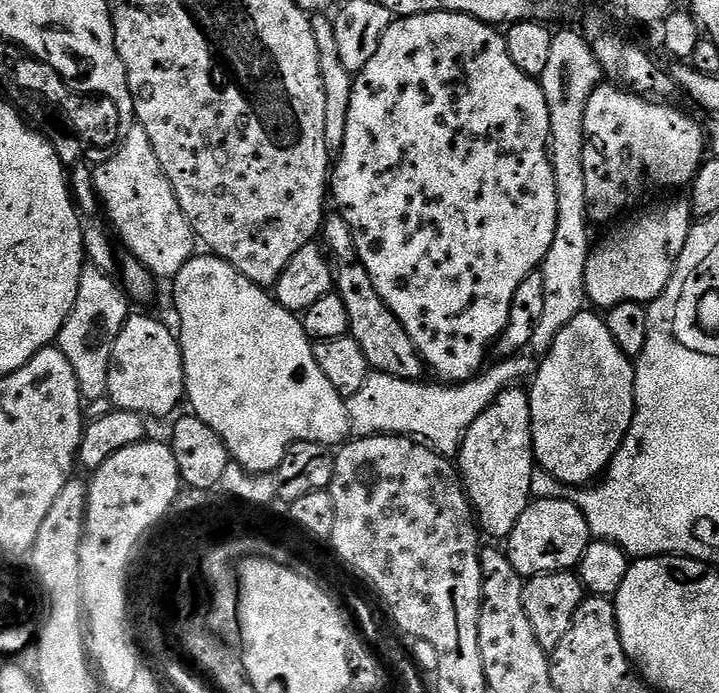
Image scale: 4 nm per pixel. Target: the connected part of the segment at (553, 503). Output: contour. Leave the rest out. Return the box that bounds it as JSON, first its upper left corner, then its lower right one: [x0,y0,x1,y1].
[506,499,590,578]

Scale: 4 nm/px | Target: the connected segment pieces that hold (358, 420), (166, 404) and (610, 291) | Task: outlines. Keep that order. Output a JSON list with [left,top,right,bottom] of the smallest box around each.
[[347,354,538,455],[108,315,185,418],[584,199,693,310]]

